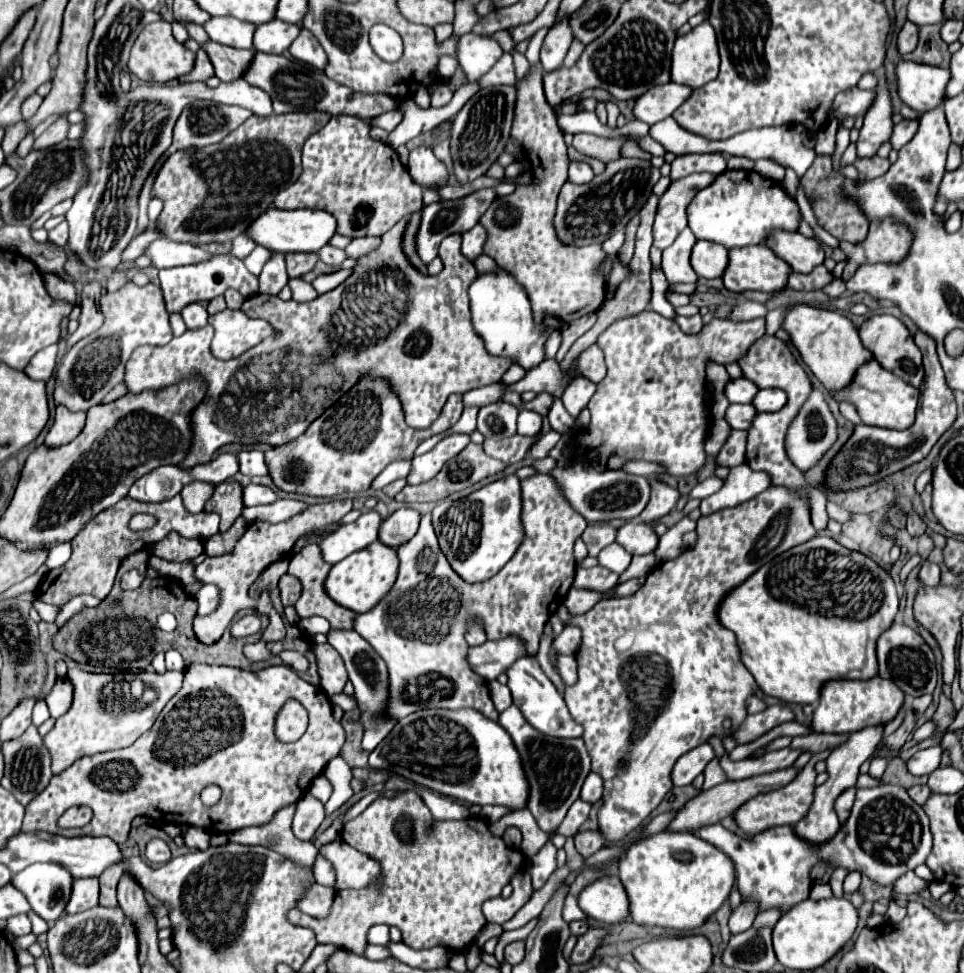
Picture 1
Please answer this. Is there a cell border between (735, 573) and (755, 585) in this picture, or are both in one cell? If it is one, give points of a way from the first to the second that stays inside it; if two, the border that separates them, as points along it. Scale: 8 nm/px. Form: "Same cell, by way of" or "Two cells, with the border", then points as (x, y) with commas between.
Two cells, with the border (730, 593), (734, 588), (739, 588), (740, 584), (743, 584), (750, 576), (754, 575), (754, 572), (763, 567)

